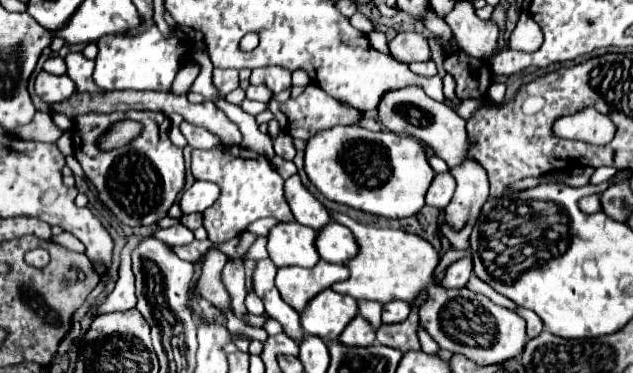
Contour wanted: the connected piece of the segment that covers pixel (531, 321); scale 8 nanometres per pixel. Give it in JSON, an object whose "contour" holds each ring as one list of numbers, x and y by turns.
{"contour":[[518,307,516,309,516,313,526,321,526,325,528,325,528,339,532,339,532,337,536,337,542,329,544,329,544,325,542,325,542,321,530,311,530,309,522,309,522,307]]}

